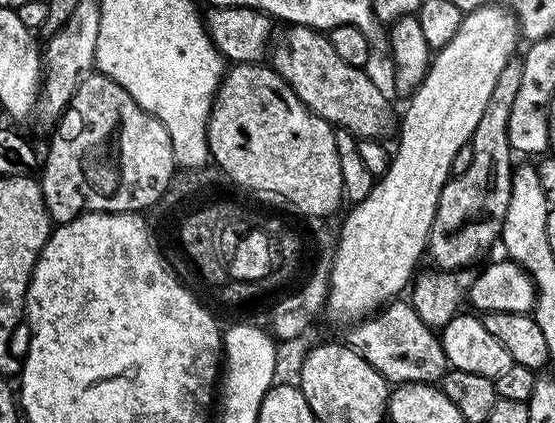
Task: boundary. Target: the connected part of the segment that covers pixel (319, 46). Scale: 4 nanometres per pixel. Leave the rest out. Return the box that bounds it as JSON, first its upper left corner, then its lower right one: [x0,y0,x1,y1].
[272,25,394,139]

